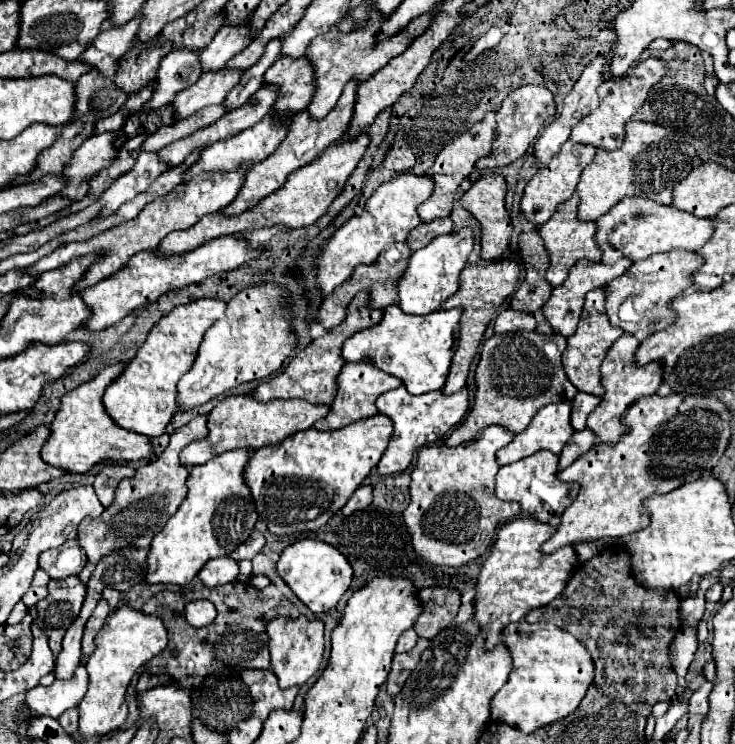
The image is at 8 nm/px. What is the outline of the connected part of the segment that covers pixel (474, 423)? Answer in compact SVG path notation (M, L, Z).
M511 332L491 336L483 344L481 360L475 370L475 404L463 424L453 430L445 444L459 446L463 442L469 442L491 424L501 424L507 430L519 434L529 426L531 418L541 406L571 402L579 390L569 382L561 364L565 344L565 336L553 332Z

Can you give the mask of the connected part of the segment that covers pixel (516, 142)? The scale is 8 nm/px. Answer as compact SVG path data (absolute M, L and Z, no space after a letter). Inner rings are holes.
M519 86L517 90L513 90L503 100L501 108L497 110L497 132L499 132L499 136L493 142L493 152L491 152L497 156L481 158L477 162L477 168L481 172L487 172L487 170L503 168L503 166L511 164L513 160L525 156L525 152L529 150L529 146L535 142L541 128L545 126L547 118L553 114L555 114L555 98L545 86Z

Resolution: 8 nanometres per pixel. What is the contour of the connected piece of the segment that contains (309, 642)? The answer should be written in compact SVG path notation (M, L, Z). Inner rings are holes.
M279 616L267 624L271 670L277 674L281 688L301 686L319 670L323 660L323 646L325 646L323 628L325 626L321 620L309 620L305 616L299 616L299 618Z

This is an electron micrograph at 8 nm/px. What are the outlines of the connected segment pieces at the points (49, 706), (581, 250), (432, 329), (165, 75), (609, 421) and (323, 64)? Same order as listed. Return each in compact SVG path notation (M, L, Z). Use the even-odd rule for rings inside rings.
M80 664L69 682L55 680L51 686L35 686L27 692L25 702L29 710L39 712L41 716L59 718L65 710L75 708L77 702L81 702L87 692L87 684L89 674L85 666Z
M573 194L567 202L563 202L559 206L559 210L539 230L539 234L543 236L545 246L549 250L549 258L551 258L551 266L547 270L547 280L551 286L561 286L569 274L569 268L577 260L581 260L581 258L589 258L593 262L601 260L601 248L595 242L597 224L595 222L579 222L577 206L579 206L579 198L577 198L577 194Z
M397 304L385 308L383 320L367 330L351 336L343 346L343 358L347 362L369 360L383 372L403 380L411 394L427 394L445 386L449 364L455 348L455 332L459 330L461 308L435 310L427 316L405 314Z
M177 48L173 52L169 52L159 66L157 72L157 88L153 98L143 106L145 110L157 110L165 104L171 104L173 98L185 90L187 86L191 86L193 82L197 82L197 78L201 76L201 62L199 62L199 52L197 50L189 50L189 48Z
M623 334L621 338L617 338L617 342L611 346L611 350L607 352L603 364L601 364L601 376L603 376L603 386L605 386L605 394L601 404L591 412L591 416L587 418L587 428L591 428L597 436L599 442L603 444L615 444L621 438L621 430L625 430L621 418L623 414L629 410L629 406L633 406L641 396L649 396L655 394L663 382L663 370L661 370L661 362L649 362L645 366L637 366L635 364L635 352L639 348L639 338L633 334Z
M441 4L433 6L429 14L421 14L421 18L413 18L413 22L409 22L409 26L405 26L405 30L401 30L401 34L395 34L391 40L383 40L383 42L377 40L377 34L381 32L383 22L389 20L389 14L387 16L377 14L377 18L373 18L373 22L369 22L369 26L365 26L365 30L353 30L353 34L339 36L337 26L335 26L331 32L317 36L305 52L305 56L311 60L311 64L315 68L315 80L317 80L317 92L313 96L313 102L307 108L309 114L313 118L325 118L335 108L335 104L343 92L343 86L351 78L365 82L371 74L381 70L391 58L401 54L417 36L421 36L427 30L427 26L429 26L429 22L433 22L433 16L437 10L441 10Z

